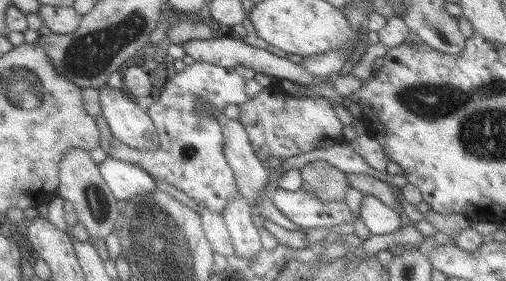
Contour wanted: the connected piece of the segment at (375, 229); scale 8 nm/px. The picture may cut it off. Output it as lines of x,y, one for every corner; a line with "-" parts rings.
363,195
357,217
370,235
383,235
404,226
398,213
373,196

